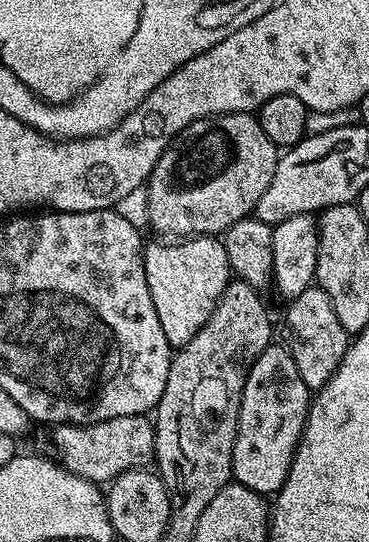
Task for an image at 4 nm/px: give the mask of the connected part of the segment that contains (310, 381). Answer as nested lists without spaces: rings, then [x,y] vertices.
[[[314,285],[303,289],[299,297],[288,300],[286,307],[289,308],[285,311],[284,342],[289,355],[295,361],[295,369],[299,369],[299,377],[303,377],[303,385],[320,389],[337,371],[337,366],[350,345],[350,332],[339,325],[335,309],[331,309],[331,301],[322,287]]]

